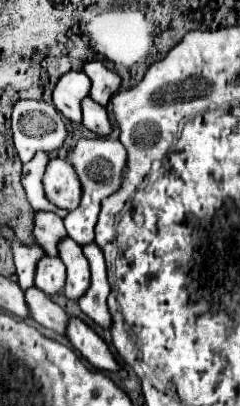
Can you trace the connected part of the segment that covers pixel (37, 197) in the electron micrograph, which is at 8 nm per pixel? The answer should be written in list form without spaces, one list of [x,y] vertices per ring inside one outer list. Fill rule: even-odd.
[[[39,151],[29,163],[23,163],[23,169],[21,169],[21,185],[27,193],[27,201],[31,203],[33,209],[39,209],[39,211],[55,211],[57,215],[65,217],[67,211],[55,207],[53,203],[49,203],[45,199],[45,193],[43,193],[43,185],[41,185],[41,177],[43,177],[43,171],[45,171],[45,165],[47,165],[47,153]]]

